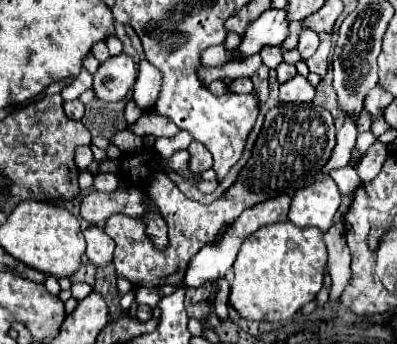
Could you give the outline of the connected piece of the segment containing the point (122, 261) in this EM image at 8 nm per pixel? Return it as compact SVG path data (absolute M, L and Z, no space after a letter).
M278 104L268 110L262 132L252 148L252 156L238 174L236 182L212 204L206 206L186 198L164 172L154 174L154 178L150 178L150 198L154 198L154 206L162 210L168 222L170 246L168 250L158 252L146 242L140 222L134 222L132 218L120 214L110 216L106 220L104 232L116 242L114 252L116 274L120 278L128 278L132 286L144 288L178 286L180 282L184 282L192 256L202 246L210 244L216 238L216 234L230 222L234 222L244 210L264 200L276 198L280 194L288 194L288 184L290 196L296 190L310 186L312 180L320 174L320 170L328 162L334 144L336 144L334 120L328 110L314 104Z

